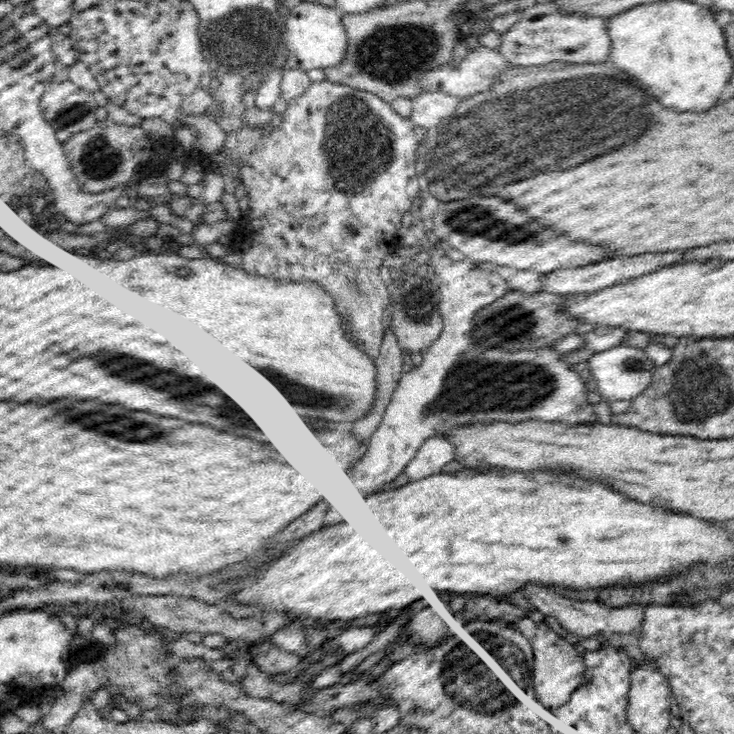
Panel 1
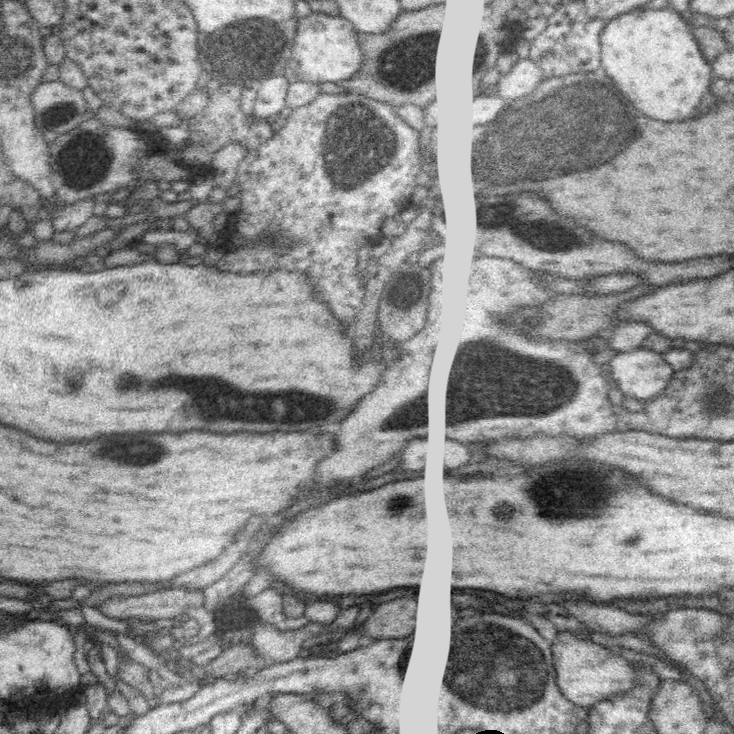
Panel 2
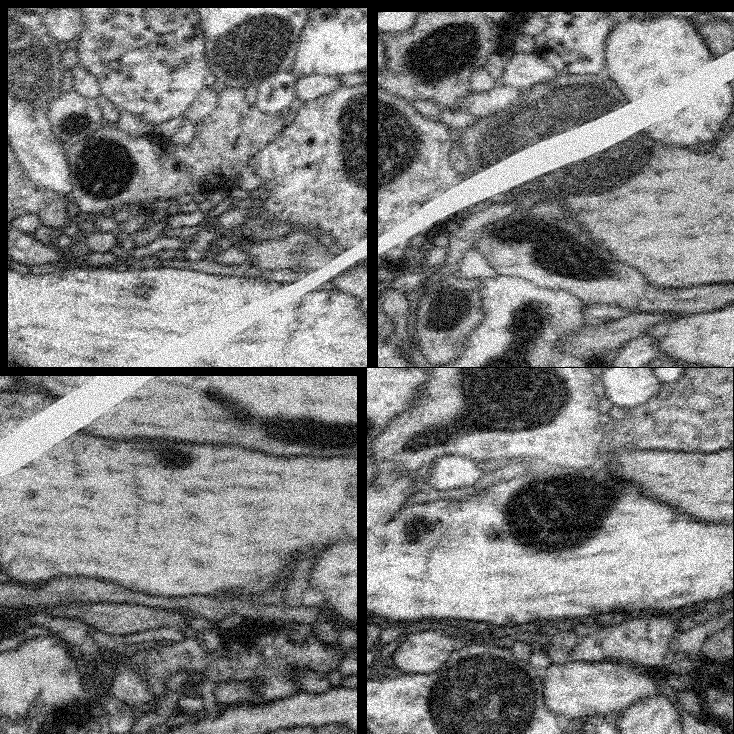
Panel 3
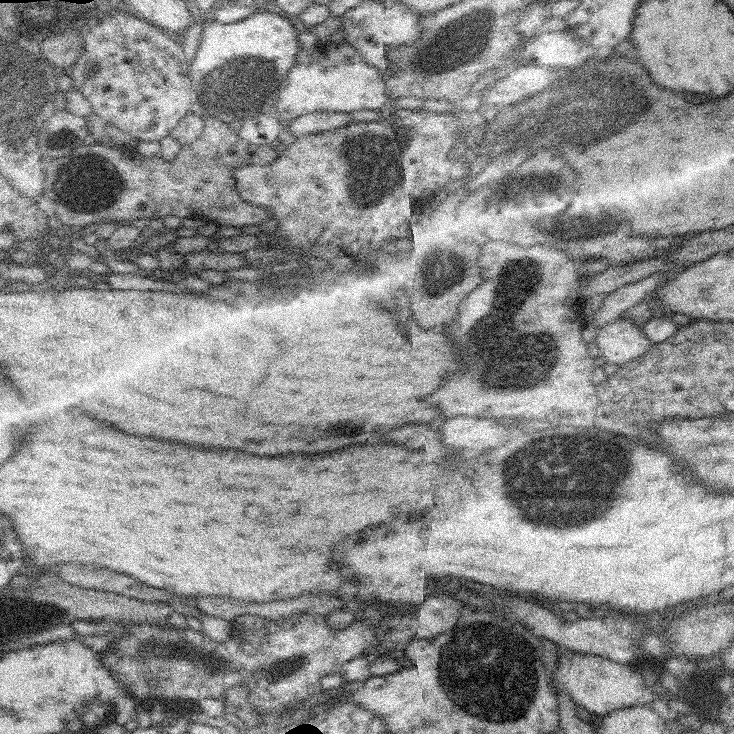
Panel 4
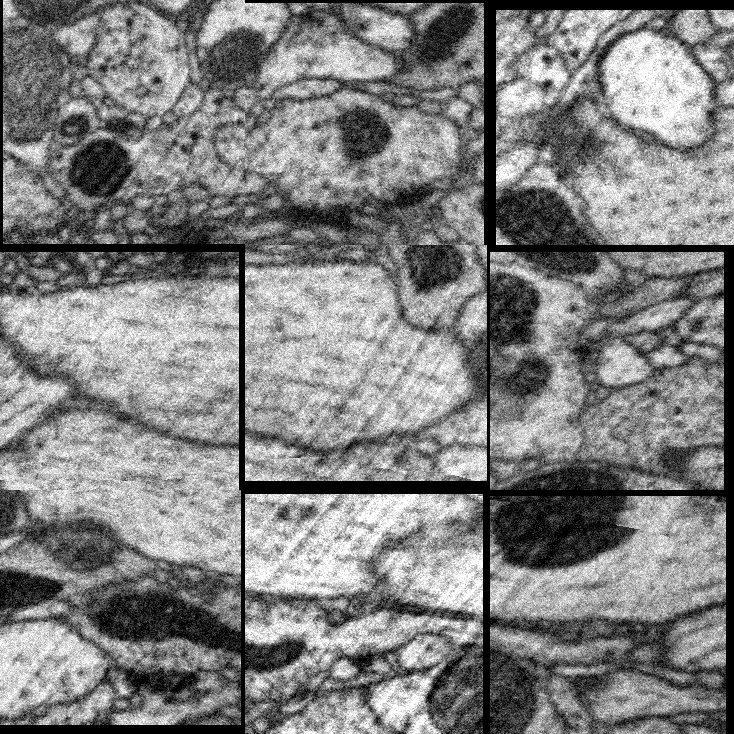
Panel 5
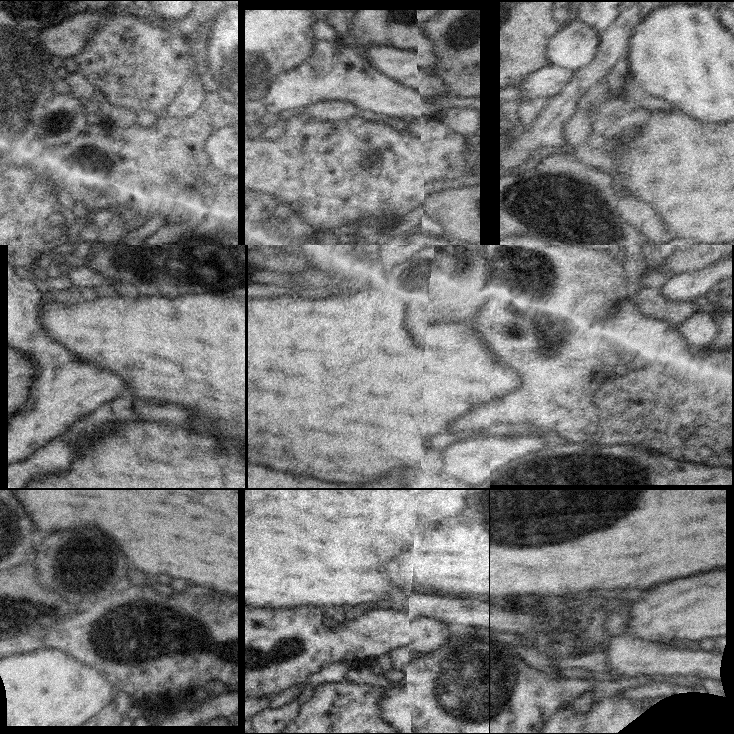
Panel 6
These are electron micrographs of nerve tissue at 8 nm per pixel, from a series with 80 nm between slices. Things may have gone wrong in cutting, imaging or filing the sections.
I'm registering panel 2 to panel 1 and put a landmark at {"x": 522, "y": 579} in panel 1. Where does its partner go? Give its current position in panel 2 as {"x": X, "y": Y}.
{"x": 537, "y": 578}

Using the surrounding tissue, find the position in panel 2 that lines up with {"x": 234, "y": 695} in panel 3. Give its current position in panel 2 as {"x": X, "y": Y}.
{"x": 213, "y": 671}

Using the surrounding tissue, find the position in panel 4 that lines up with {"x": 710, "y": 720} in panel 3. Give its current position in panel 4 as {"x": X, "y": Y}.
{"x": 696, "y": 726}

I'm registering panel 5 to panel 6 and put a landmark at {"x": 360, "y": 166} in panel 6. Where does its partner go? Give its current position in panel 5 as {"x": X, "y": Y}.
{"x": 356, "y": 138}

